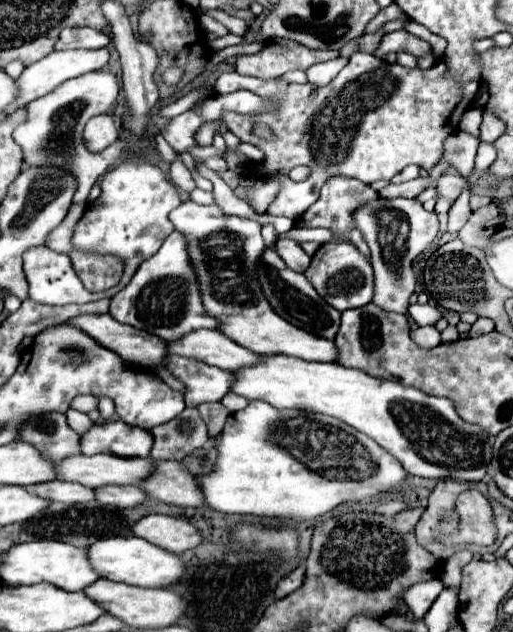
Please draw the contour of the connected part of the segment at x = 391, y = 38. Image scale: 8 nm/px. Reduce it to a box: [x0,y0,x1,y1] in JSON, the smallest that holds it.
[373,30,431,58]

